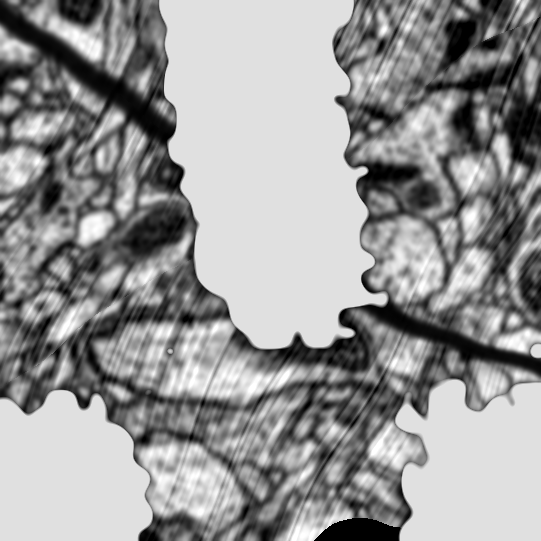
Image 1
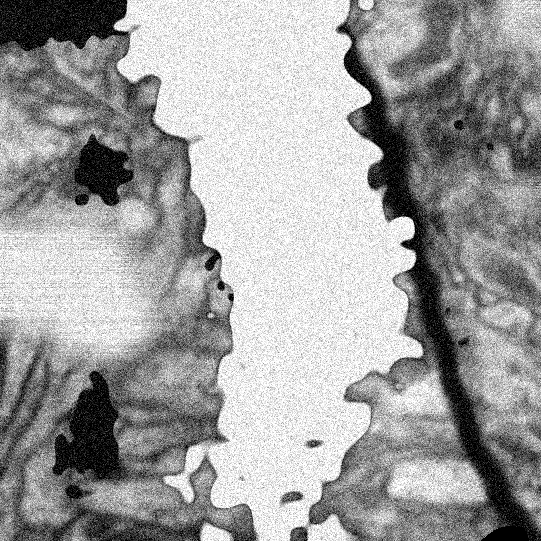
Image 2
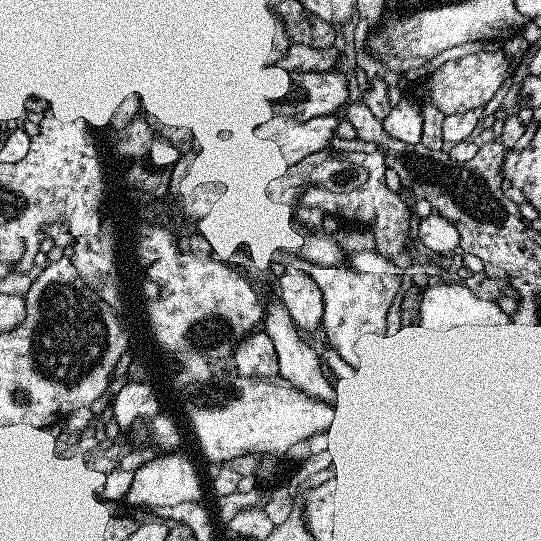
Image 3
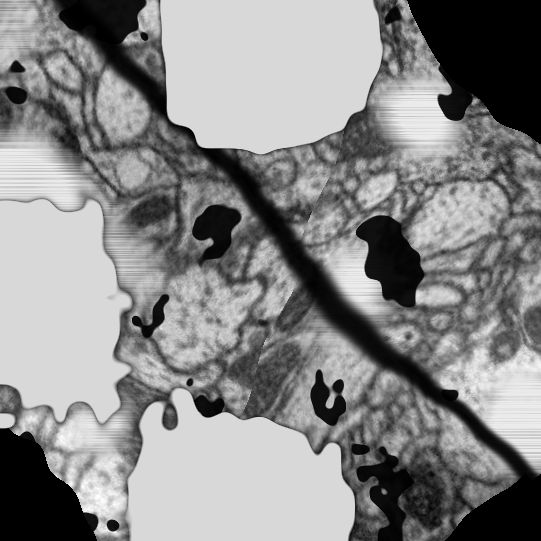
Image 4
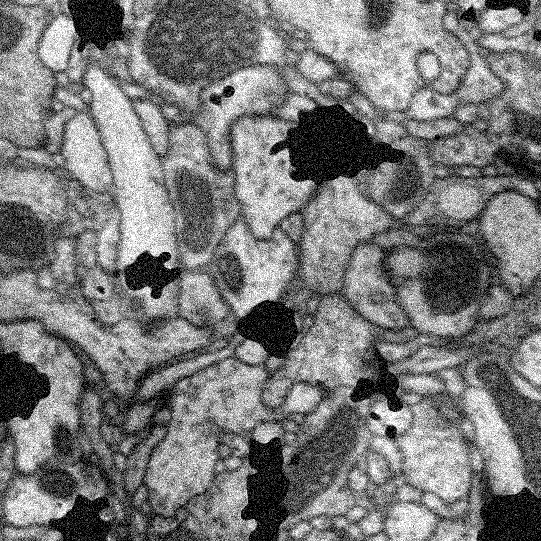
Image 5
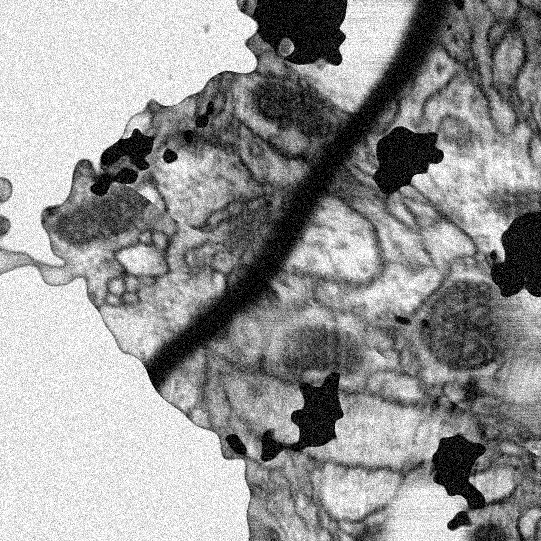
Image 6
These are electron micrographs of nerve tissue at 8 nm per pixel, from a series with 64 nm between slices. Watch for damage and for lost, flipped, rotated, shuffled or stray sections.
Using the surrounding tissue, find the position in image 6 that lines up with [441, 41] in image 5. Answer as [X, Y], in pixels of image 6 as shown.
[483, 118]

